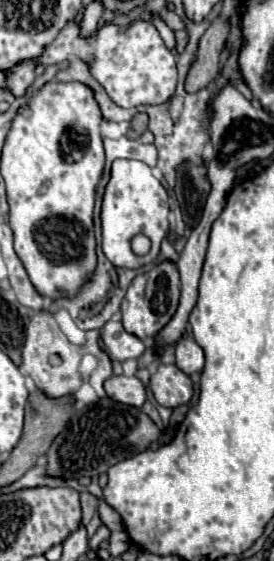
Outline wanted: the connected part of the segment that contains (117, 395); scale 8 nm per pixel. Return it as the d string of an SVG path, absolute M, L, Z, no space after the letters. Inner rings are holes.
M111 376L105 382L105 392L111 400L123 402L123 404L135 406L135 408L141 408L147 402L145 386L135 376Z

